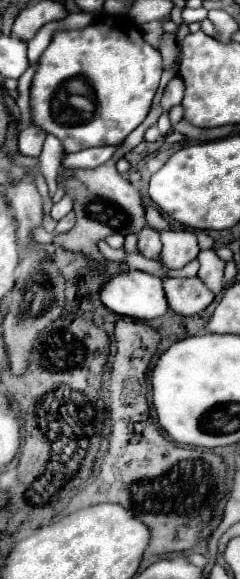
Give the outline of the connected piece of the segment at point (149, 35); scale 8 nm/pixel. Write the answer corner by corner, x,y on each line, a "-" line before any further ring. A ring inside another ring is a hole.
166,17
162,21
153,21
140,26
142,36
146,42
150,43
153,47
160,48
160,37
165,33
162,25
169,20
170,17

